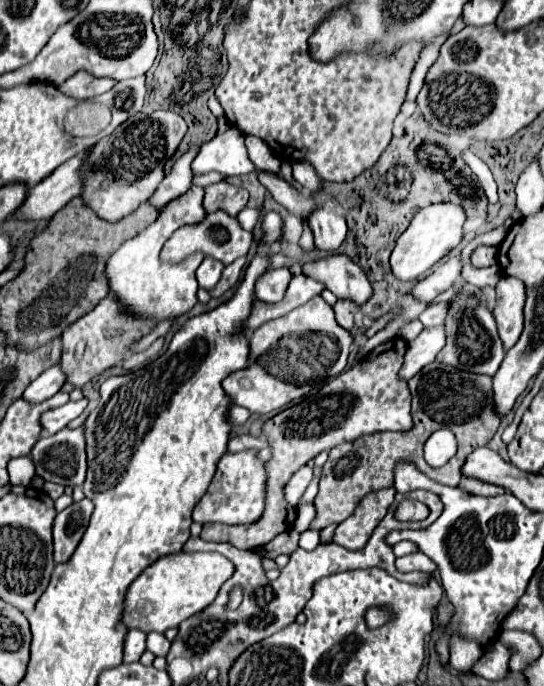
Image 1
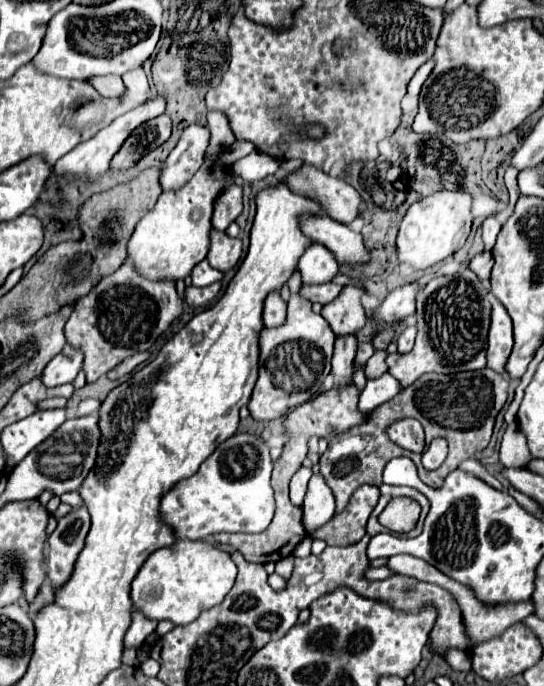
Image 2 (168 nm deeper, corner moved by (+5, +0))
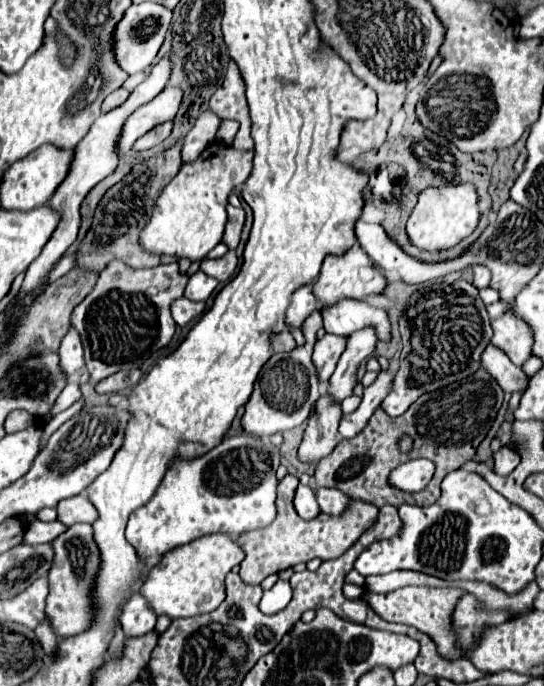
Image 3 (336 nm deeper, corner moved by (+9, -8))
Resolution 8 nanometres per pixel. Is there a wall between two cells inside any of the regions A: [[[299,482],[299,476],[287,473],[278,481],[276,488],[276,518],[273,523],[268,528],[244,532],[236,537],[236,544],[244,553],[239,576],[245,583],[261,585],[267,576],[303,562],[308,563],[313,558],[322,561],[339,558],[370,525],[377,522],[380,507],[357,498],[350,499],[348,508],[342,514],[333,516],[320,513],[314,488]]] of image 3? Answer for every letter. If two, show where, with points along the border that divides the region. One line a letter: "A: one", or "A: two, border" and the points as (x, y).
A: two, border (299, 483), (294, 489), (292, 498), (294, 510), (305, 519), (313, 518), (320, 514)

